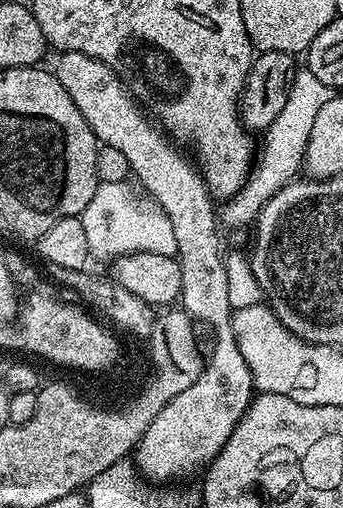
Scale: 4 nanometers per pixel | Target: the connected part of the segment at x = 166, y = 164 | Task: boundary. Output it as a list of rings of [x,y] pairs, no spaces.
[[[63,51],[57,56],[58,64],[52,67],[54,76],[64,85],[68,97],[76,104],[76,109],[84,116],[84,121],[92,129],[99,144],[103,147],[117,149],[128,157],[130,162],[131,176],[142,182],[141,190],[161,211],[172,221],[173,232],[176,233],[176,245],[178,246],[177,260],[180,263],[182,274],[182,294],[180,296],[181,310],[185,311],[191,319],[202,323],[206,327],[214,327],[214,344],[210,347],[210,359],[205,360],[202,376],[188,389],[184,389],[148,425],[148,429],[142,434],[142,440],[132,452],[133,462],[136,464],[143,479],[154,485],[170,485],[173,479],[186,479],[189,475],[197,476],[199,472],[210,466],[214,459],[224,449],[228,437],[232,437],[232,429],[244,417],[244,413],[250,407],[250,401],[256,394],[256,388],[252,381],[252,373],[248,369],[248,361],[244,361],[244,353],[240,353],[240,345],[236,345],[236,337],[232,333],[230,316],[232,308],[228,297],[228,273],[224,250],[218,244],[218,227],[220,219],[216,214],[215,200],[210,190],[206,187],[206,181],[202,172],[197,170],[193,162],[190,163],[177,151],[179,148],[164,134],[157,122],[140,106],[137,99],[130,93],[130,88],[123,83],[122,79],[108,65],[104,65],[98,59],[88,57],[84,53],[72,53]]]

